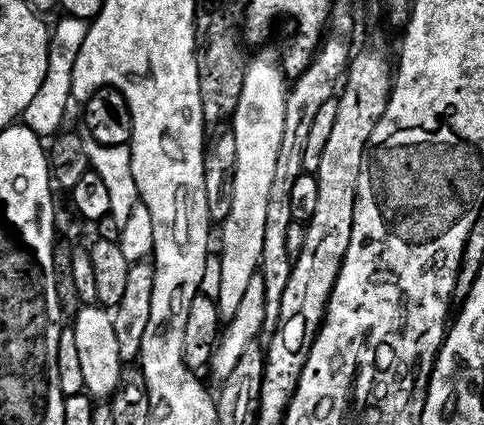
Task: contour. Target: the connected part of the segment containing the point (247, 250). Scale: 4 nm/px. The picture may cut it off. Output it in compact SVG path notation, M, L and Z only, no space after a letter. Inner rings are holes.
M252 60L247 66L245 91L241 91L241 103L233 118L233 132L237 139L237 175L233 179L233 207L221 223L223 250L219 253L219 293L217 304L219 316L224 322L237 315L237 307L245 299L245 290L259 276L261 255L265 251L265 219L269 216L269 191L273 191L273 178L277 172L277 155L281 155L281 138L285 135L285 107L289 81L282 68L271 61Z

